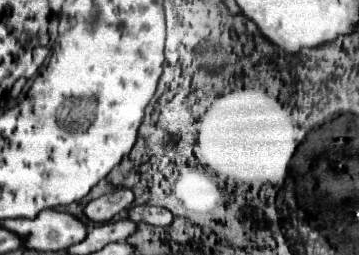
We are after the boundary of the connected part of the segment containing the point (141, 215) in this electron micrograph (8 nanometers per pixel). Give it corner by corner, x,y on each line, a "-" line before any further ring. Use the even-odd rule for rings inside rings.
131,206
127,218
131,218
133,222
145,222
145,224
153,224
153,226
169,226
173,222
173,214
165,208
157,208
157,206

